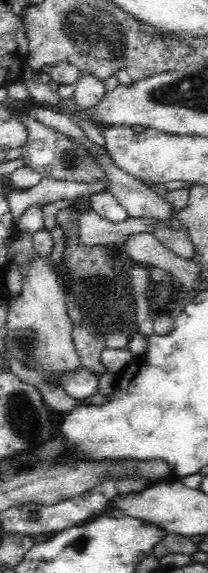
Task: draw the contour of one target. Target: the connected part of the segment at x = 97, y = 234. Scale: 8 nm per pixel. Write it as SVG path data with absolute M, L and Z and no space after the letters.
M83 211L79 216L80 245L124 244L128 236L149 232L153 224L150 219L128 217L126 222L114 224L98 213Z

